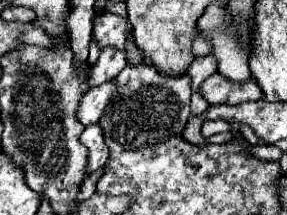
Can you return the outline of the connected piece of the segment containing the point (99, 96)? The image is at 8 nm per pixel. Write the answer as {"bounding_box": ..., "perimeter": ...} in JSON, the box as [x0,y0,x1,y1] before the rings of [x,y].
{"bounding_box":[78,79,116,125],"perimeter":[[[110,79],[108,83],[102,83],[100,87],[92,87],[80,101],[78,119],[82,125],[92,125],[100,119],[104,113],[104,107],[108,105],[108,99],[116,93],[116,79]]]}

